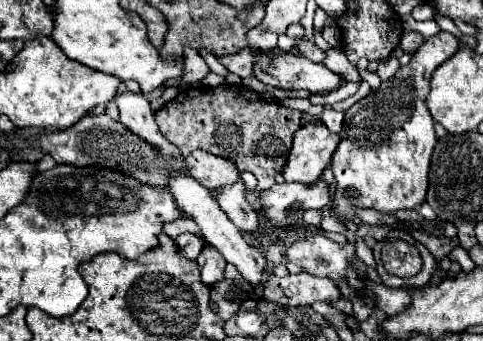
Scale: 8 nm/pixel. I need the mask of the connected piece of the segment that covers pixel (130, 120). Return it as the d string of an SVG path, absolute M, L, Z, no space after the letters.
M124 91L114 97L118 109L120 109L120 121L138 137L146 139L164 157L180 157L178 147L174 147L170 141L164 139L164 135L158 131L158 125L154 121L154 111L148 103L148 99L142 93Z

